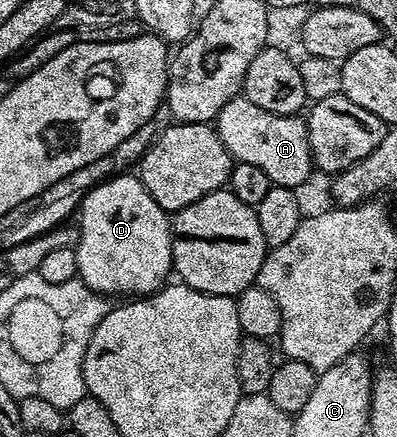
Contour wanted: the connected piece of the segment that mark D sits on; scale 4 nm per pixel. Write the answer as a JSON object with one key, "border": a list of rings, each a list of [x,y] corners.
{"border":[[[115,174],[103,180],[102,183],[96,184],[94,188],[82,197],[82,201],[77,209],[77,219],[78,218],[79,243],[75,245],[74,250],[75,257],[77,258],[77,266],[79,267],[78,279],[82,280],[85,286],[89,286],[93,291],[99,293],[100,296],[108,298],[116,298],[115,296],[123,296],[119,298],[149,296],[152,292],[158,292],[160,288],[164,287],[165,281],[168,279],[166,276],[168,275],[170,277],[173,272],[171,262],[171,222],[168,213],[163,212],[161,206],[157,206],[157,202],[149,194],[149,190],[145,190],[145,186],[139,181],[138,175]]]}

